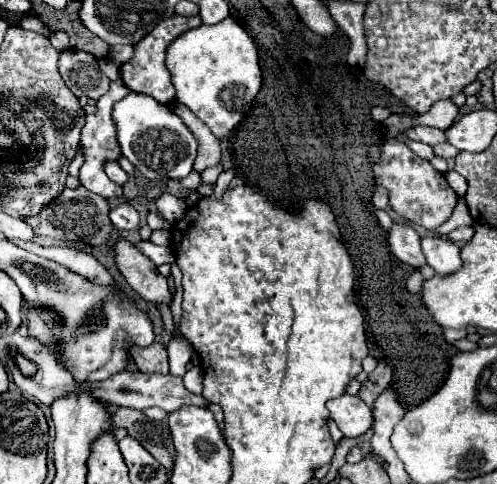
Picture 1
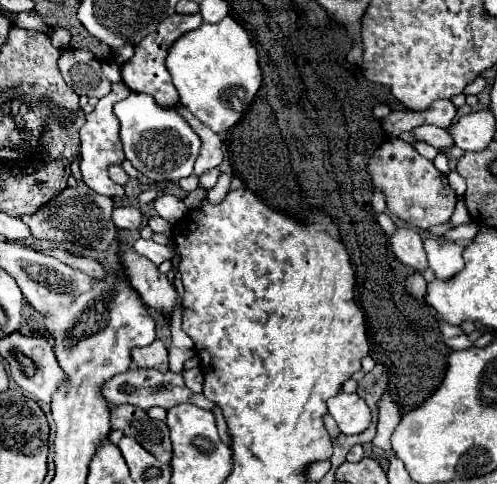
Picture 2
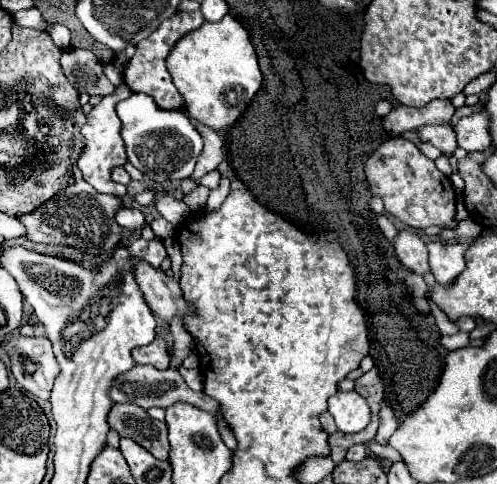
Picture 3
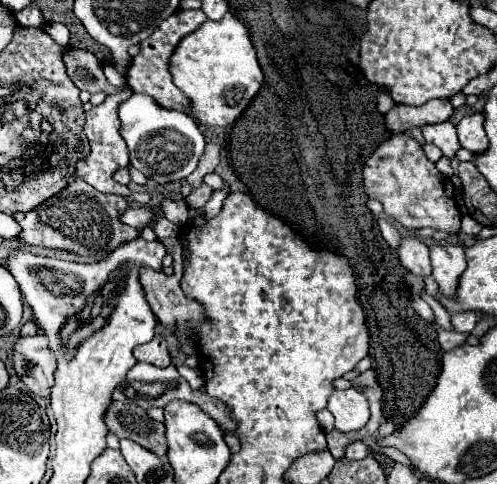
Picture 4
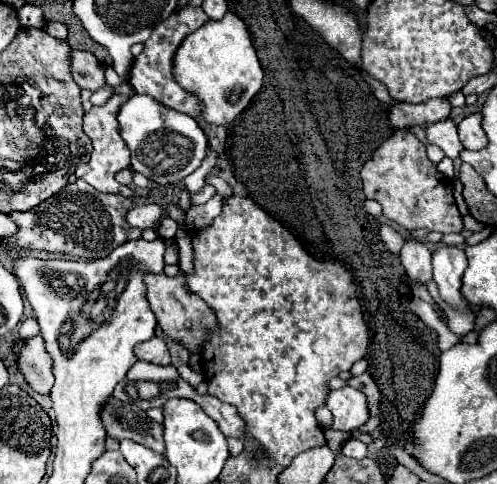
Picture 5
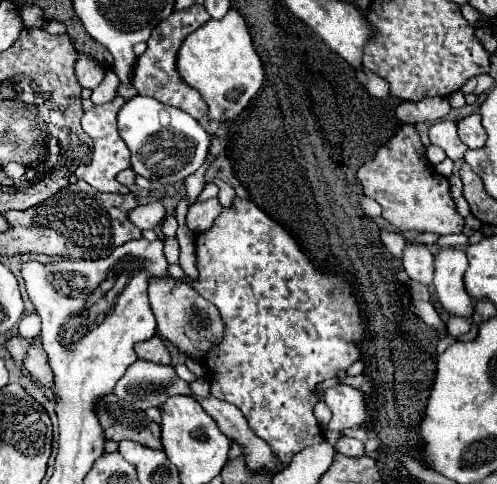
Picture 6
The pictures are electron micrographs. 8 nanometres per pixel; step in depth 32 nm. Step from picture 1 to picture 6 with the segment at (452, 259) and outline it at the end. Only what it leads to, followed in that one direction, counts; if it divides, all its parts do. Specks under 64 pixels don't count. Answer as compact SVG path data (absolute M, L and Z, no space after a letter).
M440 248L434 260L434 286L444 310L458 316L470 316L474 304L462 286L462 276L468 266L466 252L462 248Z

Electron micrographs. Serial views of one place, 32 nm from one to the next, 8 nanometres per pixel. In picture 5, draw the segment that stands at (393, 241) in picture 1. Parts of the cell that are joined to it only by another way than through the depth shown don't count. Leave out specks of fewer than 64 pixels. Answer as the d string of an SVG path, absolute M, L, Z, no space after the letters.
M406 238L402 250L400 250L400 262L406 268L406 274L412 278L418 278L420 282L426 282L432 278L432 264L430 264L430 248L416 240Z

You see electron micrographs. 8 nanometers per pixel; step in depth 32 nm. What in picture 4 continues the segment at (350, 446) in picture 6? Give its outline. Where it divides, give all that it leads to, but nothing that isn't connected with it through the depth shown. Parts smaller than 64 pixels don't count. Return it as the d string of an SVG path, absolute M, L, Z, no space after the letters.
M354 442L346 448L346 456L350 460L358 460L358 456L368 456L368 448L366 448L364 442Z

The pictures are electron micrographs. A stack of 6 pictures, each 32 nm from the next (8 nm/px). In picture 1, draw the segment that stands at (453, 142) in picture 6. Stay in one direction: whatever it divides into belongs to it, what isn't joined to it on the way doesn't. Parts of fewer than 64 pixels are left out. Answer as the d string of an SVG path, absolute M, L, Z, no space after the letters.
M412 126L412 128L404 130L402 134L406 134L410 140L418 140L418 142L424 142L424 144L430 144L430 146L436 146L436 144L446 142L442 130L428 128L428 126Z

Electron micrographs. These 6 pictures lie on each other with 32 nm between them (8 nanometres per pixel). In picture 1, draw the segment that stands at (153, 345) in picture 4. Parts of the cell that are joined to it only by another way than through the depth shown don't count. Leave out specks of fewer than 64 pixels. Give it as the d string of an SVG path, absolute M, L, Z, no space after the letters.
M158 342L140 348L140 346L132 346L130 354L136 362L136 366L140 368L140 372L144 374L168 374L168 354L166 348Z

